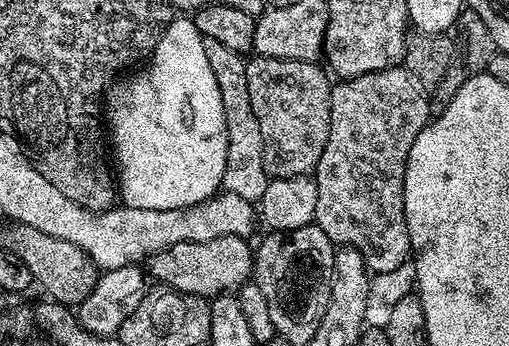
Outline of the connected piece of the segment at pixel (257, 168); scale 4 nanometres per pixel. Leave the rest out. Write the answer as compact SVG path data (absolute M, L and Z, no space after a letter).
M204 39L206 59L210 59L210 71L214 71L214 79L218 79L218 91L222 91L222 107L226 115L226 131L228 132L228 150L226 151L226 171L223 188L234 195L242 195L242 199L253 203L259 202L262 191L266 191L269 175L264 167L264 144L262 131L258 127L258 119L254 115L254 107L250 103L250 91L246 91L246 61L241 54L230 51L223 43L215 39Z

